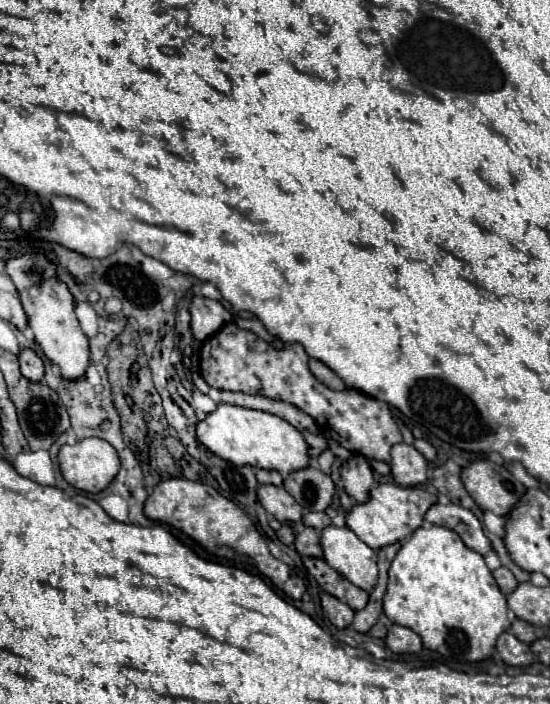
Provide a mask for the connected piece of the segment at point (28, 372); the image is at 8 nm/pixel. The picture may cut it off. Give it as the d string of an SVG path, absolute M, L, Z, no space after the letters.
M26 347L26 349L20 351L20 371L26 379L32 379L32 381L42 381L44 379L44 363L36 355L34 349Z

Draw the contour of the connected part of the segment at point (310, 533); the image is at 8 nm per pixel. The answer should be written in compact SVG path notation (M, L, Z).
M302 527L296 533L296 541L294 541L296 549L300 555L306 557L322 557L322 547L320 547L320 535L316 529L312 527Z

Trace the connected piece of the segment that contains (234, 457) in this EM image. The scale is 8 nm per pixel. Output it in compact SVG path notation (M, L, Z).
M222 403L214 413L210 413L204 421L196 425L196 435L198 443L206 445L212 453L220 455L222 459L234 465L256 465L262 469L276 469L282 473L282 477L308 467L312 461L310 445L306 443L304 435L288 421L266 411L254 411Z

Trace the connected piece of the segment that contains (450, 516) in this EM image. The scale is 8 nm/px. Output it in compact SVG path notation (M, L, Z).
M434 503L426 511L424 521L428 525L442 525L442 527L456 531L470 549L474 549L482 555L490 549L490 541L486 539L484 531L482 531L482 523L476 519L476 515L470 509L464 509L454 503L450 503L450 505Z

